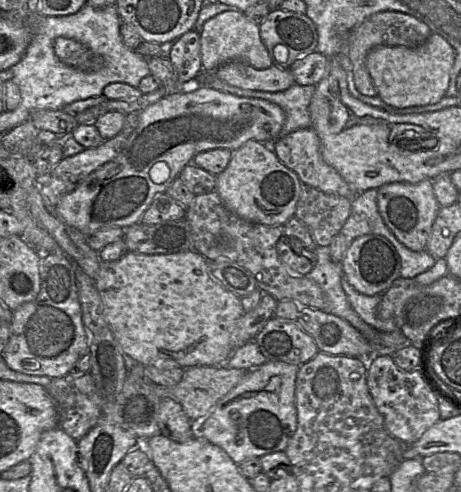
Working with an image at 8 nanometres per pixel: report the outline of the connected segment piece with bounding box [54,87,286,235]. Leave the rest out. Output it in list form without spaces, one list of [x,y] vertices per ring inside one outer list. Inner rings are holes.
[[[209,87],[167,95],[139,113],[138,125],[119,154],[80,181],[72,192],[62,196],[54,207],[55,213],[66,224],[84,235],[108,228],[126,229],[141,220],[154,198],[166,192],[182,169],[190,164],[198,153],[219,148],[234,151],[249,140],[272,143],[280,138],[285,119],[285,112],[275,103],[258,98],[239,97]]]

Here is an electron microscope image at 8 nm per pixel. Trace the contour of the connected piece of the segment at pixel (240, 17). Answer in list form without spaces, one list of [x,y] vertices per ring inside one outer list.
[[[233,8],[204,23],[200,34],[202,71],[214,72],[229,61],[242,61],[255,69],[267,69],[273,61],[260,38],[260,25],[248,19],[243,12]]]

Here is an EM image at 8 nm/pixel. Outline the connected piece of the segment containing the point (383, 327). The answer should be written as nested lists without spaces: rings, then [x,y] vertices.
[[[344,272],[341,284],[351,307],[364,322],[383,333],[400,331],[393,321],[382,320],[377,316],[377,307],[381,300],[381,295],[369,296],[359,293],[349,284]]]

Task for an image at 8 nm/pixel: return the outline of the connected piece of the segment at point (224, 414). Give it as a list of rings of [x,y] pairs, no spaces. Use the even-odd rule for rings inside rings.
[[[267,360],[253,369],[247,369],[239,383],[223,396],[201,423],[199,435],[223,449],[237,464],[250,458],[284,451],[297,428],[295,383],[299,366],[282,361]]]

